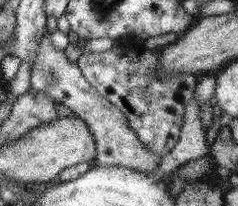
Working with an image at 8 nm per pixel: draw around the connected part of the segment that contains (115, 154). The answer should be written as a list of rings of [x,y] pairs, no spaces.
[[[46,33],[36,51],[35,63],[31,66],[31,89],[47,94],[59,104],[64,104],[79,116],[88,126],[95,140],[95,158],[97,166],[125,166],[142,172],[152,172],[164,154],[150,152],[129,126],[122,111],[108,102],[85,78],[79,66],[67,59],[63,50],[57,49]]]

